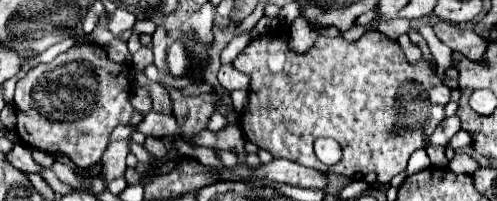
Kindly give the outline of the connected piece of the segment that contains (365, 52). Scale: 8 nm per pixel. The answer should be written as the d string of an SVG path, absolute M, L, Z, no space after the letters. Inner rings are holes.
M280 22L268 36L254 38L234 60L234 68L250 76L250 102L240 114L242 134L248 142L268 150L274 158L286 158L324 174L366 176L374 172L378 184L388 184L396 174L406 170L414 150L430 144L428 138L444 120L444 106L450 102L450 88L444 84L444 78L436 74L432 62L424 56L416 64L410 64L400 44L382 32L368 32L356 42L318 36L308 52L298 54L290 50L286 30L288 26ZM400 102L412 106L412 110L404 110L404 118L400 118ZM320 136L334 138L340 144L342 160L336 168L328 168L316 160L312 144Z

